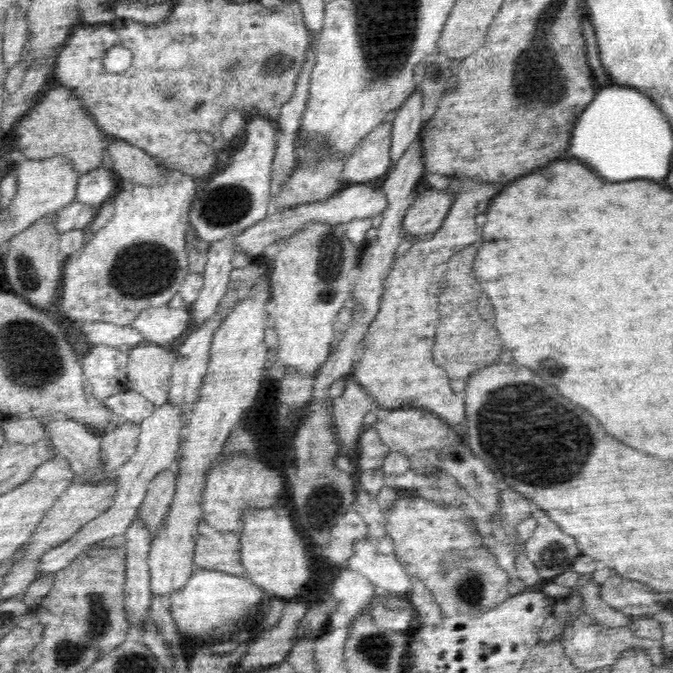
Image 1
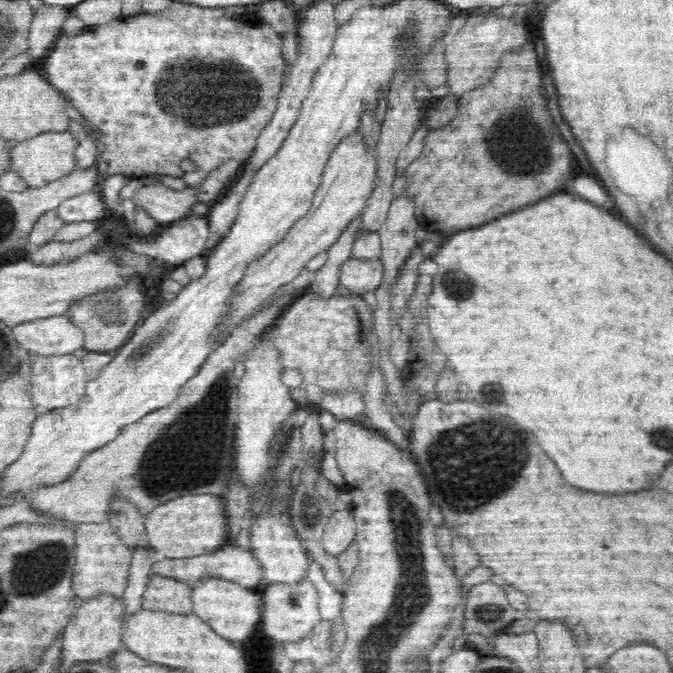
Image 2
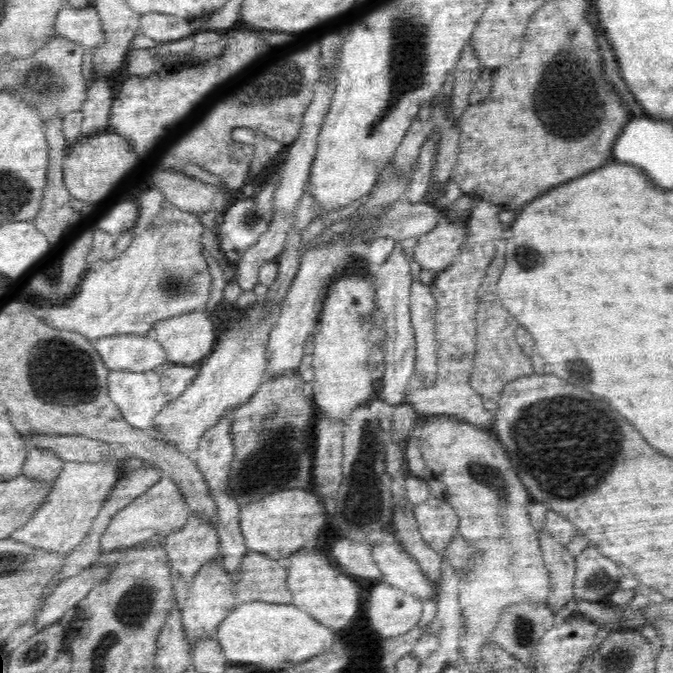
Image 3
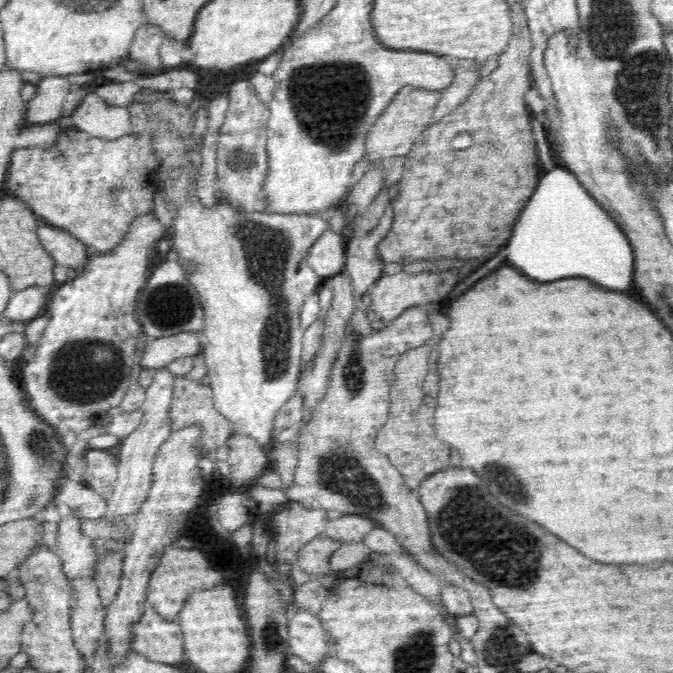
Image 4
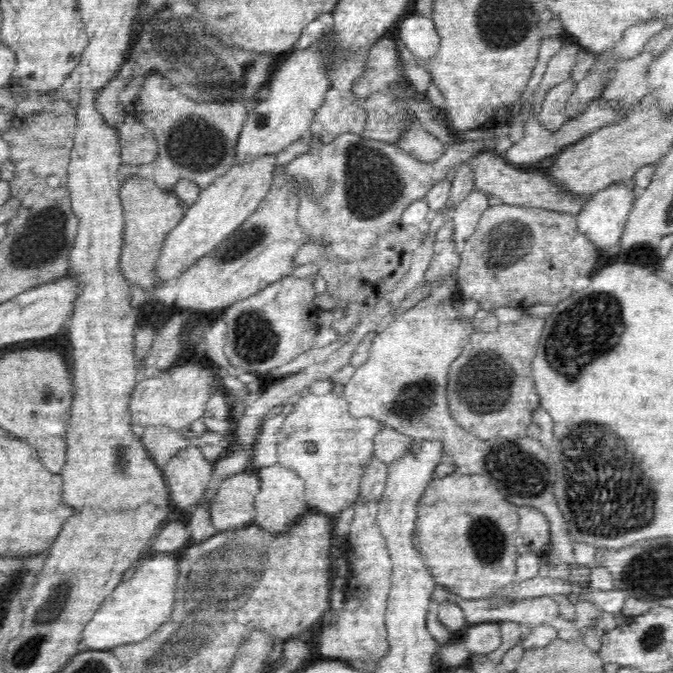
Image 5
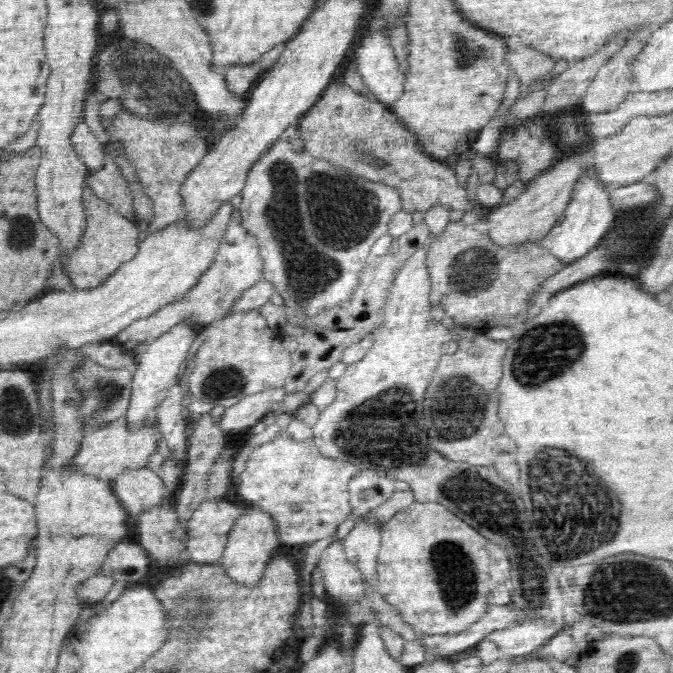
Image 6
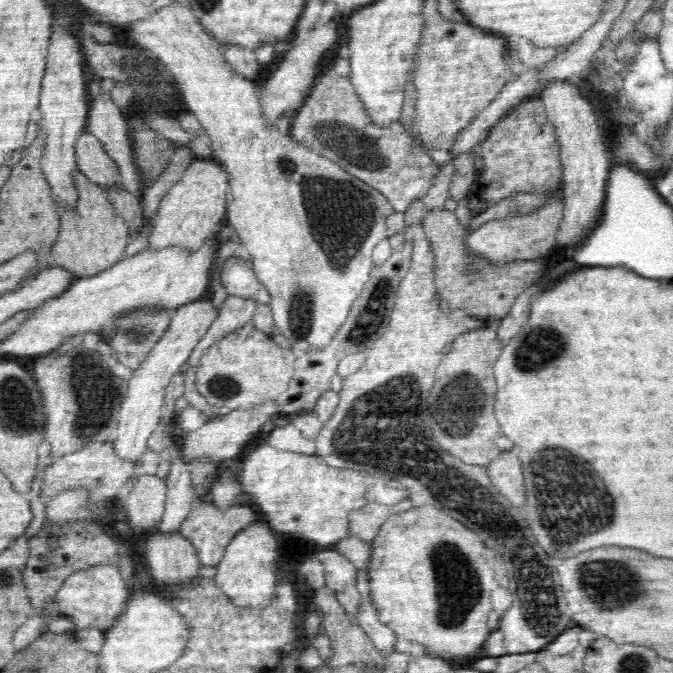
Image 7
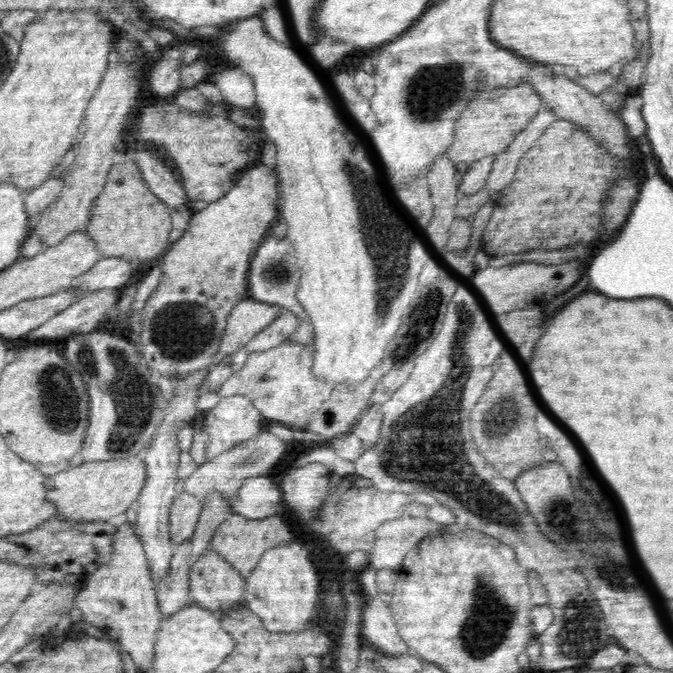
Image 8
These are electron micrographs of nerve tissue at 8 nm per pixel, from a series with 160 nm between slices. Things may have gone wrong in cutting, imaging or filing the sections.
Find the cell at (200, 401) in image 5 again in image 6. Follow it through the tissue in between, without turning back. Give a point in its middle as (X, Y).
(110, 451)

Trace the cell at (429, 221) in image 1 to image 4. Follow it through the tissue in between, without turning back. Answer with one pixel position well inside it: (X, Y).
(390, 296)

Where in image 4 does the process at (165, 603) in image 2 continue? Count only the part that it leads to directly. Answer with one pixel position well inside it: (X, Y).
(160, 640)

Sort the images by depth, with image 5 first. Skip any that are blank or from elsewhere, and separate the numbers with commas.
5, 6, 7, 8, 4, 1, 3, 2

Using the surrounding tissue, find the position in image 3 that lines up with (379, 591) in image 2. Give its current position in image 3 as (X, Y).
(483, 575)

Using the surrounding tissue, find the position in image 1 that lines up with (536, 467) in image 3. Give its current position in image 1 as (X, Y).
(496, 449)

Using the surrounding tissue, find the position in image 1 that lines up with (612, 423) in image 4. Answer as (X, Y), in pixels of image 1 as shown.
(666, 327)

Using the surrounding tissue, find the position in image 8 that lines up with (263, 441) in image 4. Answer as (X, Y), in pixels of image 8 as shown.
(352, 417)

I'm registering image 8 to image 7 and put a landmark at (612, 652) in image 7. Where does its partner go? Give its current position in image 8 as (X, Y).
(651, 669)

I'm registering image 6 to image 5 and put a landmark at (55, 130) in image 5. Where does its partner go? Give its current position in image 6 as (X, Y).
(20, 162)

